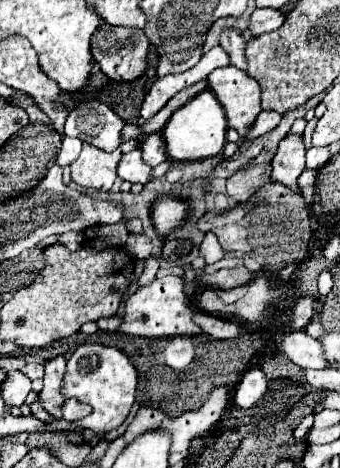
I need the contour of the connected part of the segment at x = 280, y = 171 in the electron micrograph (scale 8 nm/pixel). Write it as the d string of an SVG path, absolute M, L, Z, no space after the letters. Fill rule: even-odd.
M287 134L277 148L273 158L273 180L289 186L291 190L303 194L297 186L297 178L305 168L305 146L301 134Z

